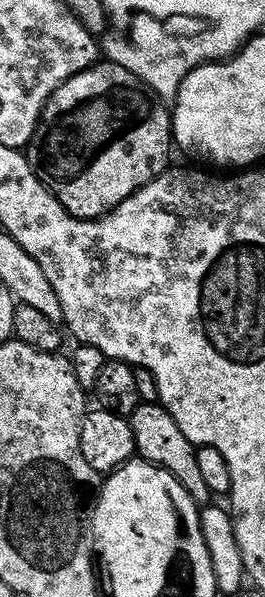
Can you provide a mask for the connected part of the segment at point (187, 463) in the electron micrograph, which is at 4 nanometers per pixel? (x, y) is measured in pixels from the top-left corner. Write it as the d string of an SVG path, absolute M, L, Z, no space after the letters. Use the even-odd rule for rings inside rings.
M142 402L135 406L135 410L128 417L131 426L131 434L135 438L135 452L140 459L148 464L155 464L157 467L167 470L191 494L191 498L199 506L210 503L211 493L207 482L203 482L203 477L199 471L197 461L197 448L179 430L179 422L171 418L171 414L159 402Z

